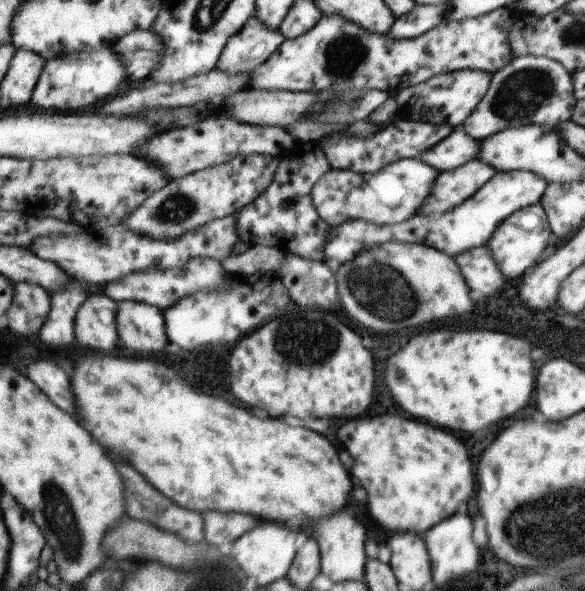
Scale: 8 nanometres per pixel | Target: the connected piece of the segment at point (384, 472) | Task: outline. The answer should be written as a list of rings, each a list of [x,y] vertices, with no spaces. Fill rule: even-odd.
[[[383,414],[379,418],[357,418],[345,422],[337,430],[337,438],[353,458],[351,472],[353,478],[359,478],[359,484],[365,488],[369,516],[389,532],[427,533],[431,526],[449,518],[475,490],[475,478],[471,474],[471,462],[465,446],[449,432],[441,432],[429,424]]]

